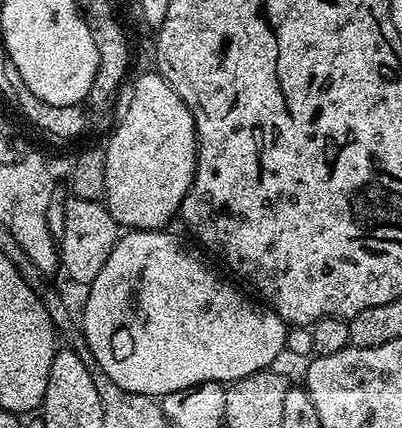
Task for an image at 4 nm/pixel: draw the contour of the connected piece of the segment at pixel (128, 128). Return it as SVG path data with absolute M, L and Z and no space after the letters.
M149 70L130 88L130 101L126 104L126 109L122 112L122 117L118 120L118 125L114 128L114 133L110 136L110 141L104 144L106 153L106 161L104 162L104 186L106 187L106 195L104 203L106 209L112 214L112 218L123 229L126 230L162 230L167 227L166 224L170 219L179 215L182 200L186 197L186 191L190 189L190 184L194 181L194 167L198 164L198 135L194 129L194 116L188 110L188 106L184 106L184 102L180 98L180 94L176 94L176 90L172 90L172 86L168 86L168 82L157 71Z

